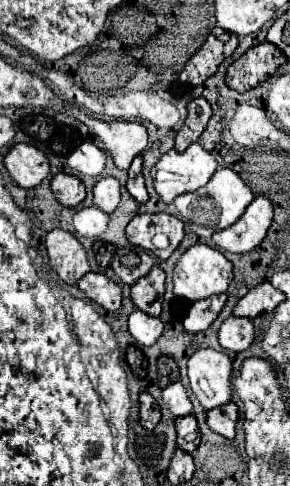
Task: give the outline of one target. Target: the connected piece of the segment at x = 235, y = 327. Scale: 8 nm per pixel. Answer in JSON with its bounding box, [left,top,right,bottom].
[219,316,255,354]

